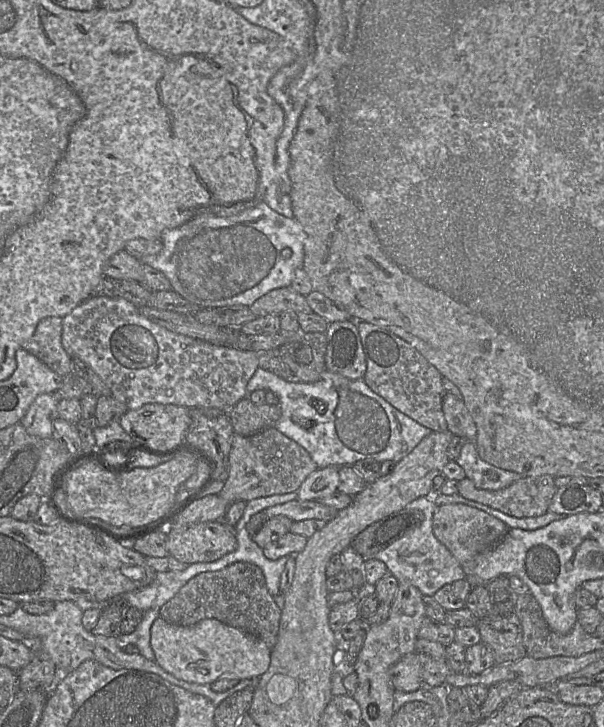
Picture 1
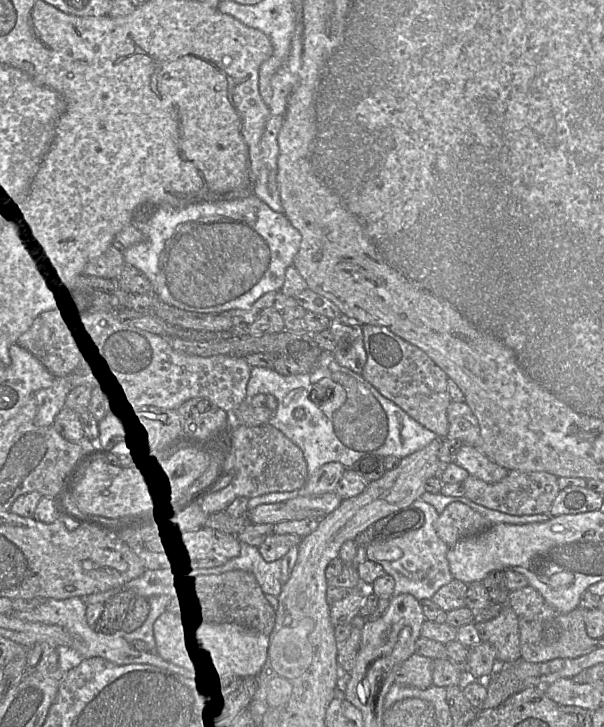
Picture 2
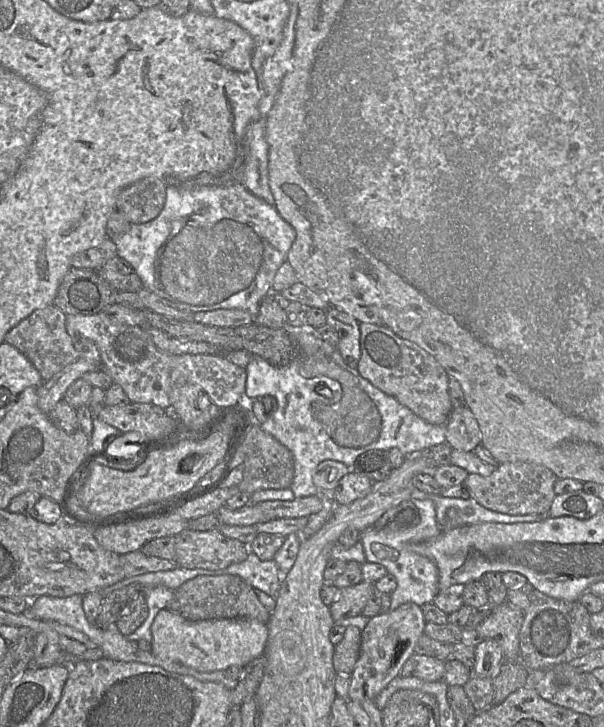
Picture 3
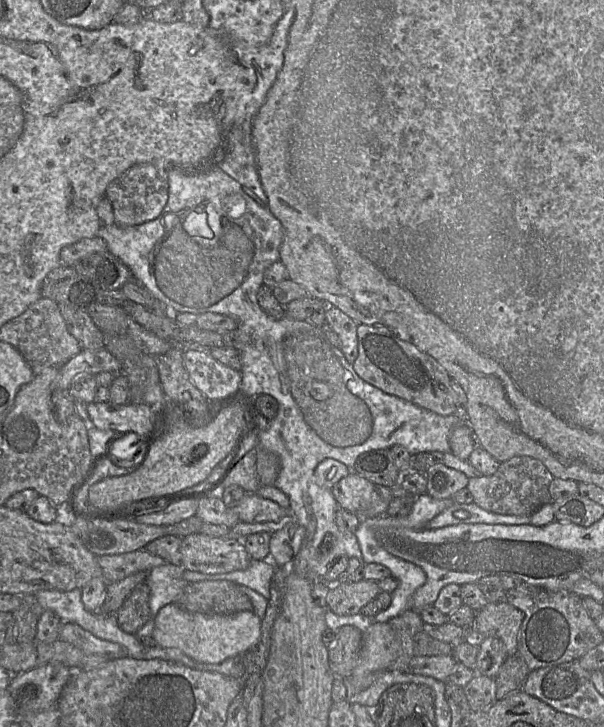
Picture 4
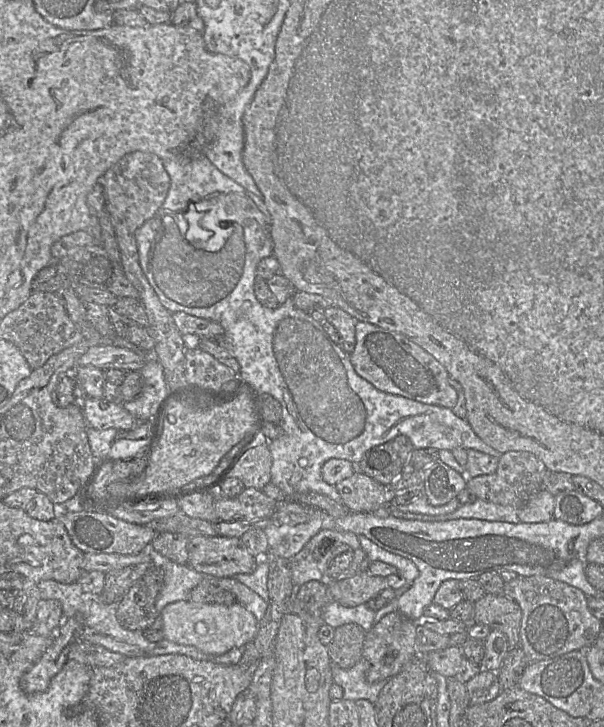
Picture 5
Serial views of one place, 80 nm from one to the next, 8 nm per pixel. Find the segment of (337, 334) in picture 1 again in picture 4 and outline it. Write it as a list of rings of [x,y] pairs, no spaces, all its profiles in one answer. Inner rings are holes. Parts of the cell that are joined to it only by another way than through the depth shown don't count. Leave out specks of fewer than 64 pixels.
[[[335,306],[326,307],[326,322],[338,334],[341,350],[352,365],[358,356],[357,323]]]

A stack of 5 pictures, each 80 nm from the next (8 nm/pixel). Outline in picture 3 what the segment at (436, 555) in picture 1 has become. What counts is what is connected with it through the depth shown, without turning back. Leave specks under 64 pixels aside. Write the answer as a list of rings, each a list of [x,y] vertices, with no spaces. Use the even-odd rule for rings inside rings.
[[[416,488],[411,493],[411,500],[415,503],[420,513],[420,522],[417,526],[402,531],[379,530],[369,527],[360,531],[359,541],[345,547],[339,541],[331,551],[330,559],[341,559],[345,562],[356,561],[360,564],[366,561],[383,565],[389,574],[397,581],[396,589],[390,594],[391,604],[388,611],[393,611],[405,603],[414,603],[419,607],[432,603],[439,593],[439,572],[436,564],[429,558],[427,543],[442,533],[446,525],[448,509],[457,508],[464,510],[470,508],[472,515],[463,513],[463,524],[478,524],[487,522],[512,524],[518,522],[537,522],[546,515],[509,515],[489,510],[471,497],[468,499],[444,497],[441,494],[427,494]]]

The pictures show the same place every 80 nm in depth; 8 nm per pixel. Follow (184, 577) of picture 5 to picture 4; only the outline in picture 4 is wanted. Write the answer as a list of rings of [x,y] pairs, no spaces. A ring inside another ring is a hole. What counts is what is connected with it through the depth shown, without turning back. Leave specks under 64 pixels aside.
[[[165,563],[148,571],[146,582],[151,591],[151,616],[146,624],[135,635],[142,641],[146,636],[153,636],[156,618],[167,604],[178,603],[188,582],[184,579],[184,567]]]

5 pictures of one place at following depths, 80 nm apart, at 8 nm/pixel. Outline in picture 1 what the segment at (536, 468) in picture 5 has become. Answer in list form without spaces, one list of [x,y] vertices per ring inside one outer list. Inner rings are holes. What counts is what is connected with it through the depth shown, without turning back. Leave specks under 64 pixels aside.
[[[551,475],[524,476],[510,486],[500,490],[477,488],[469,478],[459,481],[459,495],[466,499],[479,502],[516,518],[527,518],[544,515],[557,492],[555,477]]]

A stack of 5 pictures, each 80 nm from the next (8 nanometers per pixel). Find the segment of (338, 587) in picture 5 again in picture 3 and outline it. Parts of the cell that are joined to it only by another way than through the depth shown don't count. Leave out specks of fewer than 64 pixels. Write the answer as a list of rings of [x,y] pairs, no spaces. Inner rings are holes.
[[[362,581],[340,589],[338,597],[329,606],[334,621],[362,614],[368,600],[376,593],[374,584]]]

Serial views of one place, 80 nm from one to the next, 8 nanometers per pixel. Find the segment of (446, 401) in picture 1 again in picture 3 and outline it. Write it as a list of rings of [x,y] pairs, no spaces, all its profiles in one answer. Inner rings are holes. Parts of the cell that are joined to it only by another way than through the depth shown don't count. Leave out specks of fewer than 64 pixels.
[[[467,406],[451,411],[446,423],[446,442],[455,450],[472,452],[481,445],[481,433],[477,420]]]

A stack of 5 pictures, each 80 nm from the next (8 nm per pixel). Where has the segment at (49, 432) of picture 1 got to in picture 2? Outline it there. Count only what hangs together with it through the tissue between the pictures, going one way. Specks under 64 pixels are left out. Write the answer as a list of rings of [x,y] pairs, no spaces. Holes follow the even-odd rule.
[[[66,377],[54,378],[53,384],[34,394],[36,404],[35,423],[39,426],[51,426],[54,418],[64,407],[65,399],[71,391]]]

